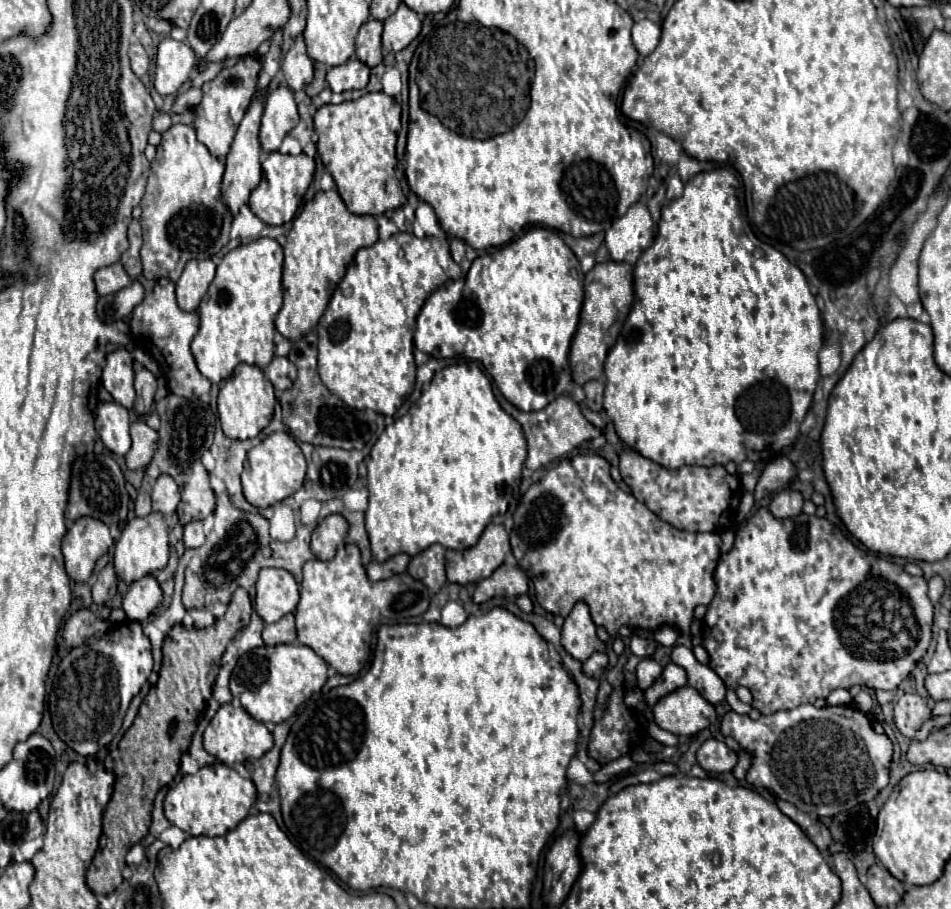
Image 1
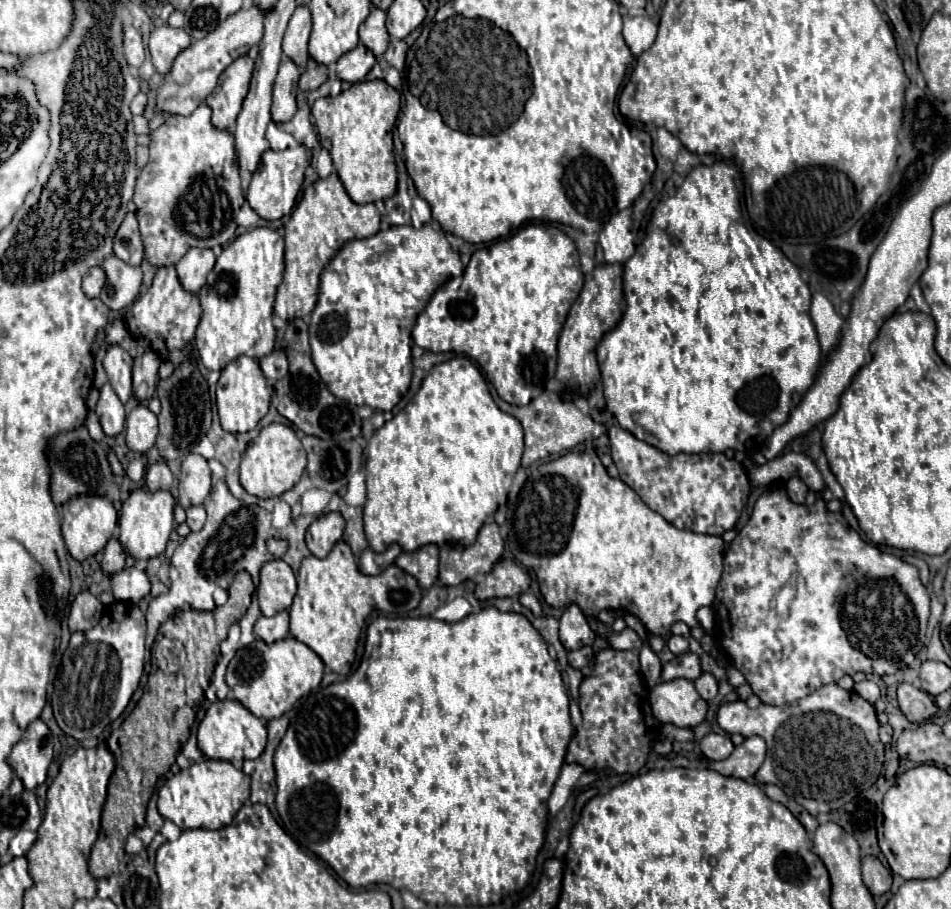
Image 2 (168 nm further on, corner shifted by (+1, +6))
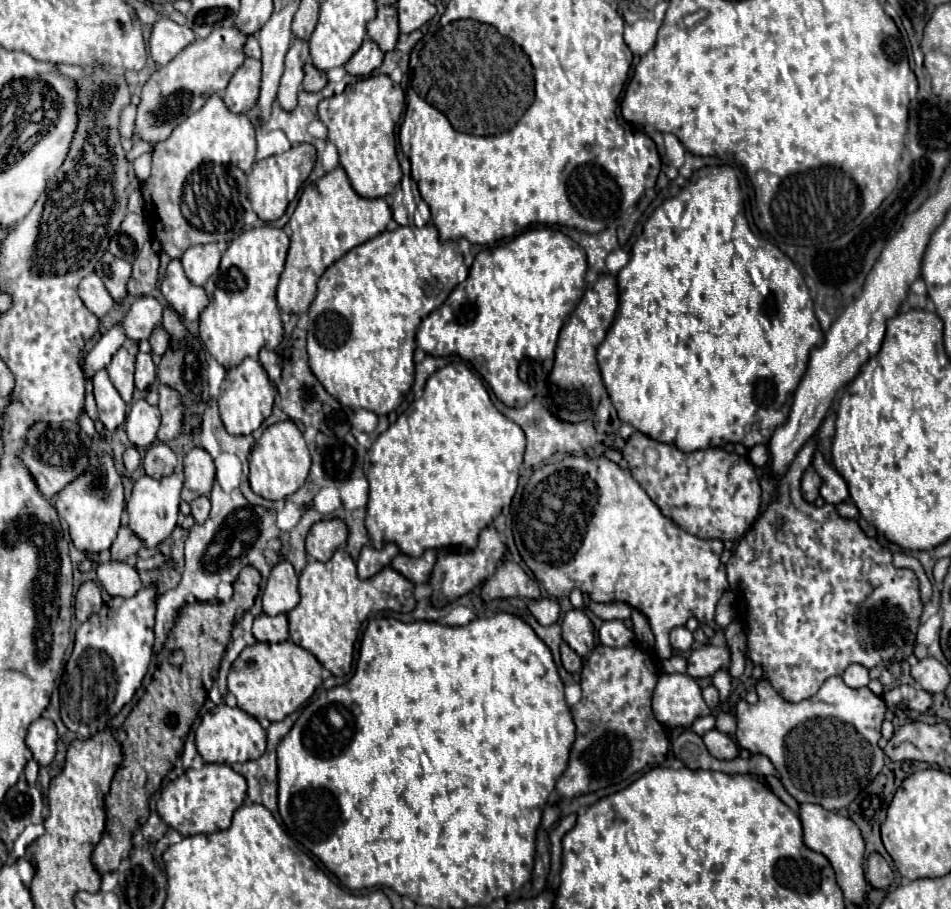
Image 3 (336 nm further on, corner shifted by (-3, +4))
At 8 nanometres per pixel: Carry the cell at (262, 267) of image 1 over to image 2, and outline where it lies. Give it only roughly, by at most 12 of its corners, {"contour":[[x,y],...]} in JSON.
{"contour":[[253,228],[199,290],[209,370],[275,344],[283,236]]}

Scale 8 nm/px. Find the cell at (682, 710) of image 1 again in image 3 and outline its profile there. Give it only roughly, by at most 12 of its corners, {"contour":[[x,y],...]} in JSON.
{"contour":[[661,674],[655,718],[689,726],[711,714],[687,674]]}

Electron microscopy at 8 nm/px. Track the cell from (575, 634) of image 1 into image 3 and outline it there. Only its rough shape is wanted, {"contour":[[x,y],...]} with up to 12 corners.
{"contour":[[583,610],[563,618],[563,640],[587,656],[595,628]]}

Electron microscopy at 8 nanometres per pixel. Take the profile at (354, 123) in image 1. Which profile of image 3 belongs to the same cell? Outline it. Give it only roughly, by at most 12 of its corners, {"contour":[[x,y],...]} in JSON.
{"contour":[[369,76],[321,100],[319,118],[353,190],[401,182],[395,127],[405,92]]}

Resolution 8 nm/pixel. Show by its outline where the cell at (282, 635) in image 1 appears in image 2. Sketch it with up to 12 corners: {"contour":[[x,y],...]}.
{"contour":[[289,614],[259,616],[253,632],[265,642],[289,636]]}

